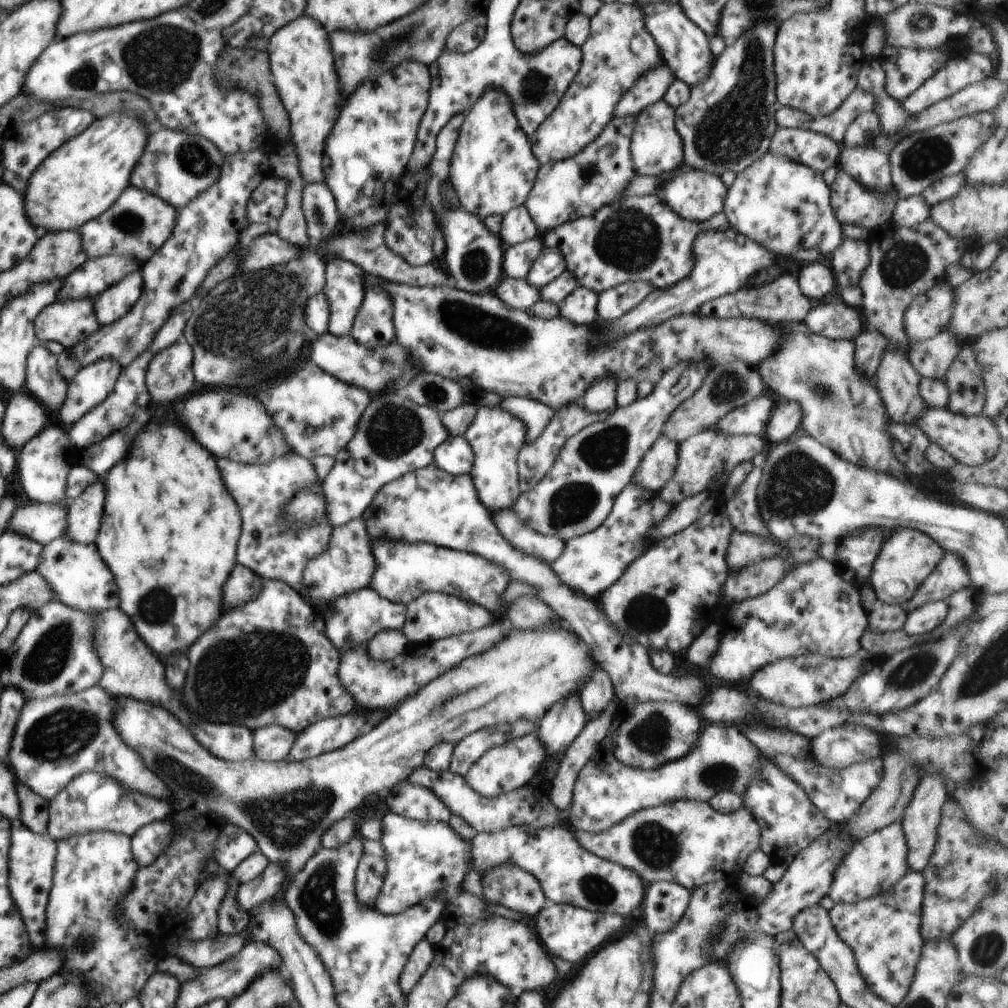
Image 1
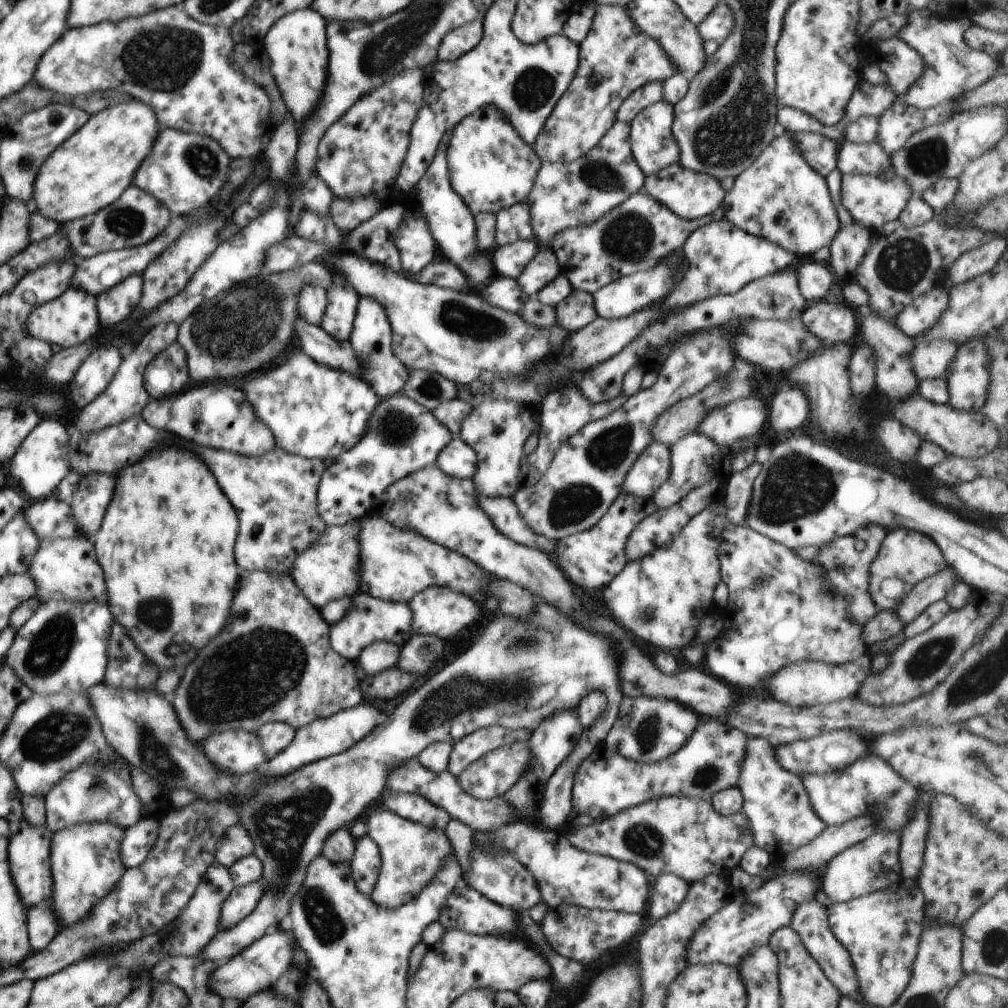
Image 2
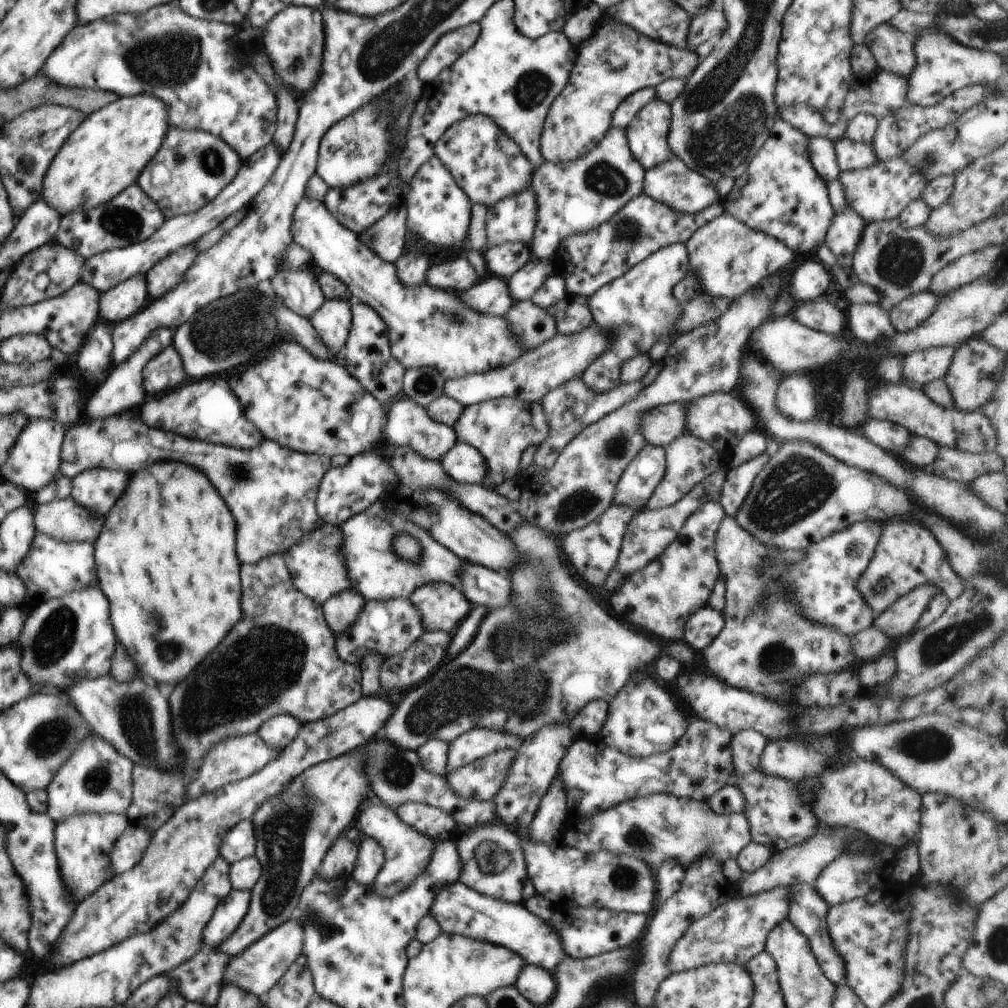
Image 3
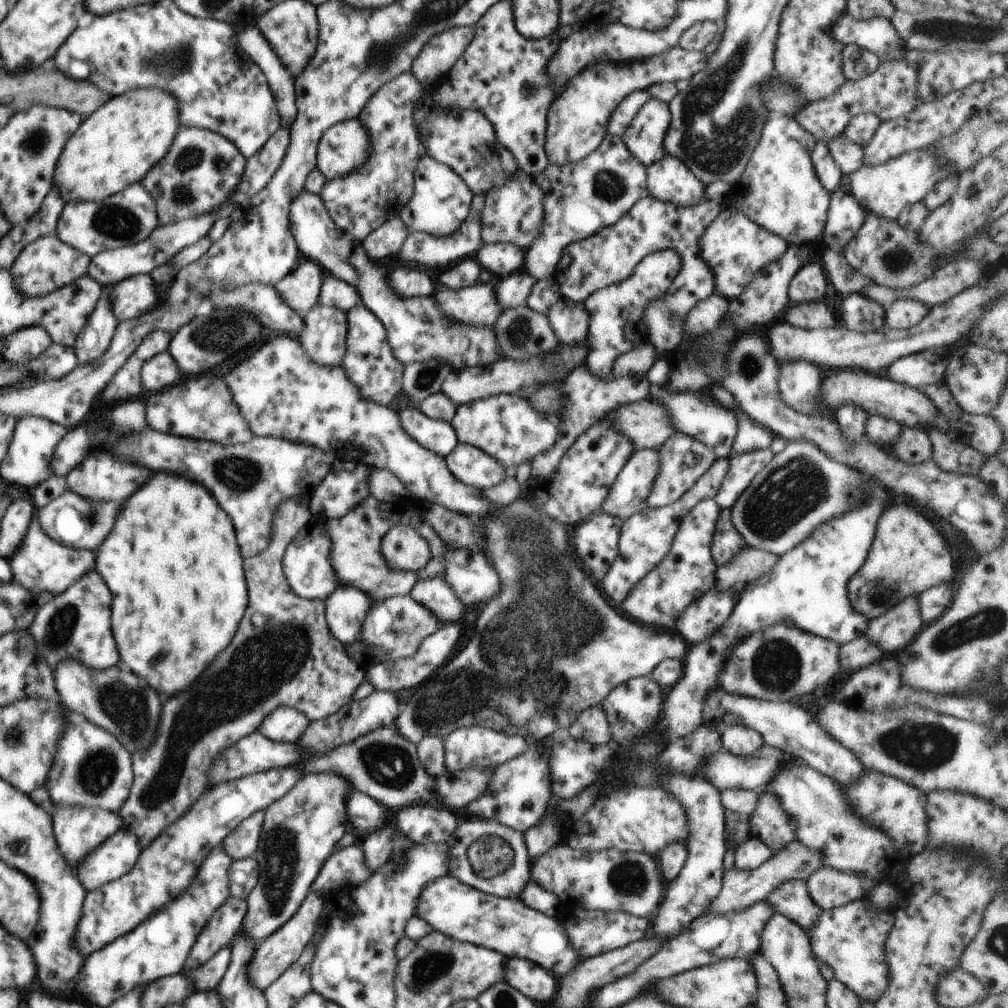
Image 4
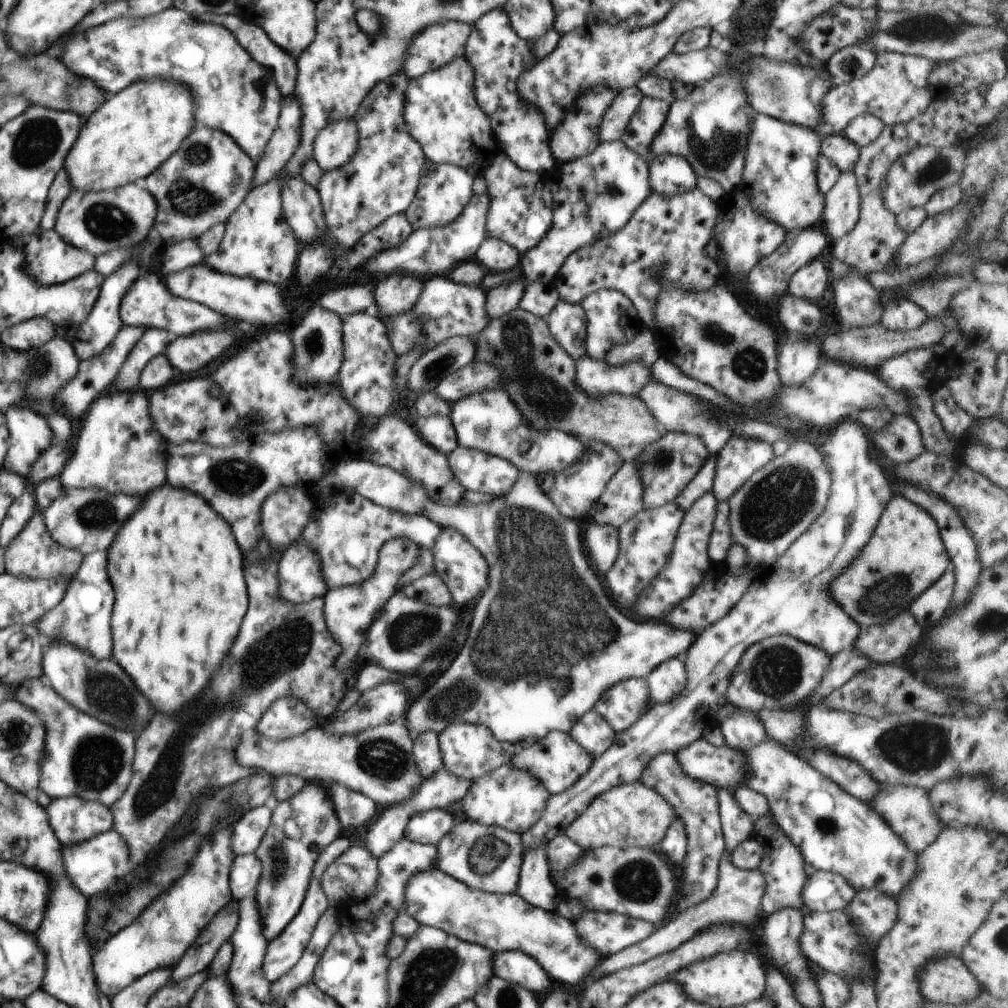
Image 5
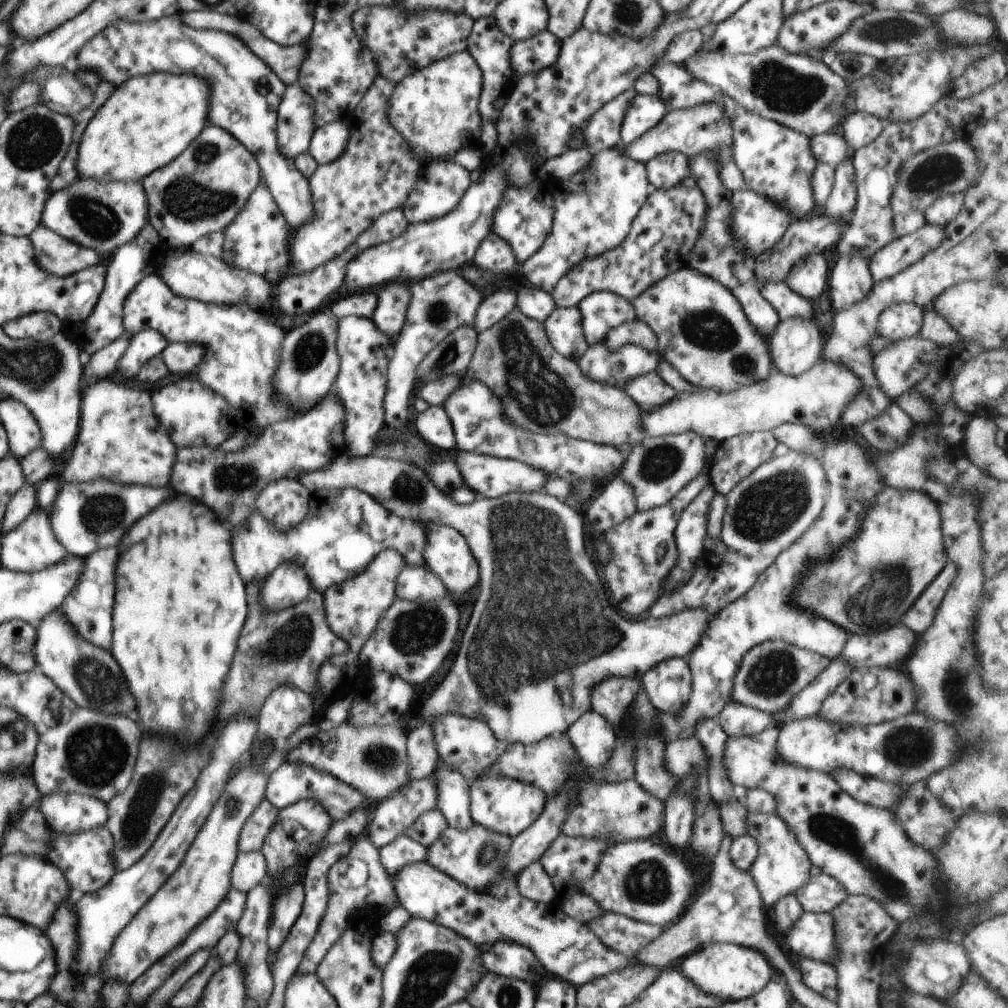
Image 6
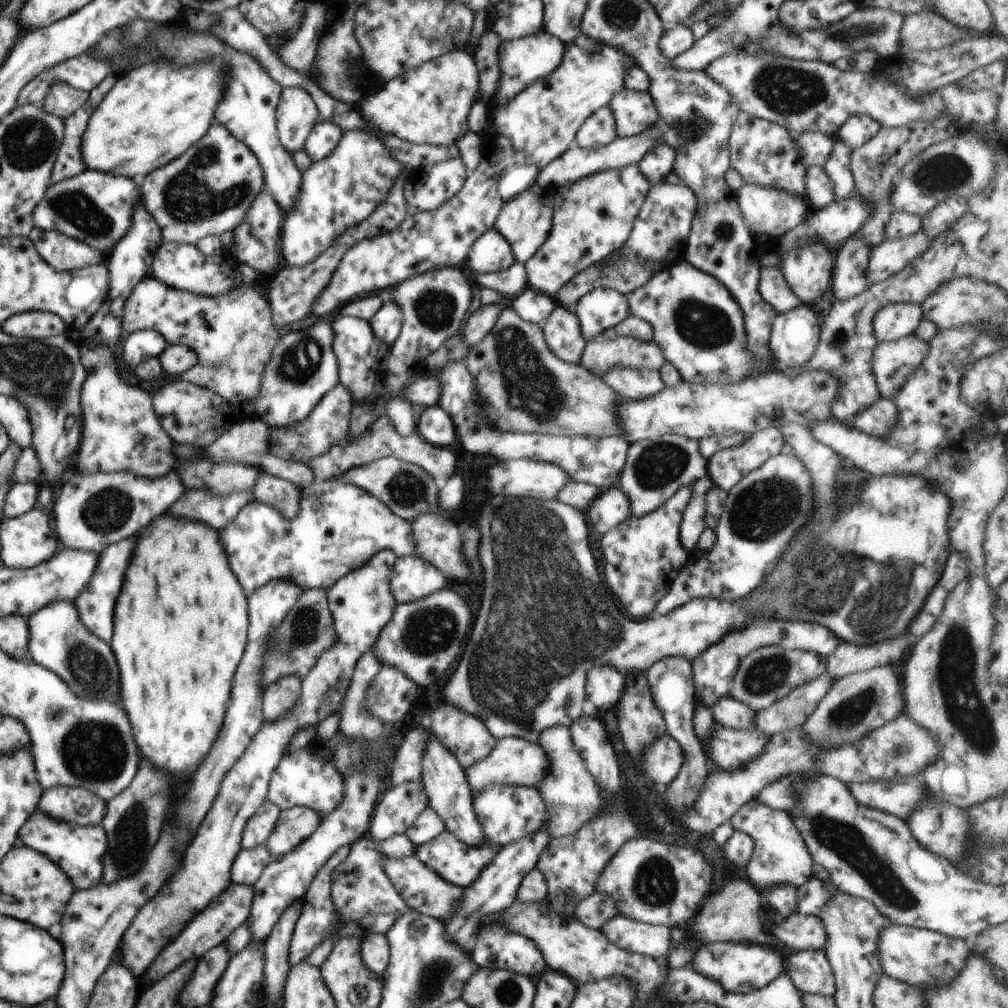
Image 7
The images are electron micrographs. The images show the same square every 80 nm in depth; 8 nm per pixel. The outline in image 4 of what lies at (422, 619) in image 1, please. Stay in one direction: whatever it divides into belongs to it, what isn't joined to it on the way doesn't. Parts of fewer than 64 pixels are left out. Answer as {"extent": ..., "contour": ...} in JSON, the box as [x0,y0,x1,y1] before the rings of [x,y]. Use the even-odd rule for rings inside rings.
{"extent":[409,578,463,623],"contour":[[[433,578],[418,581],[409,594],[416,602],[430,609],[440,623],[456,623],[463,617],[463,602],[456,596],[446,579]]]}

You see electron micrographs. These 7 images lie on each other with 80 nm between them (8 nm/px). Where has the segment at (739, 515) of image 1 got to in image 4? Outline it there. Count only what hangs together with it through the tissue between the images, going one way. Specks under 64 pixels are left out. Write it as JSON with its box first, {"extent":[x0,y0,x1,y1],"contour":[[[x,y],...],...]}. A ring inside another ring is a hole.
{"extent":[713,449,775,509],"contour":[[[768,449],[755,450],[735,457],[728,456],[729,469],[722,481],[719,493],[713,498],[721,509],[731,508],[740,495],[748,488],[752,478],[756,476],[775,454]]]}

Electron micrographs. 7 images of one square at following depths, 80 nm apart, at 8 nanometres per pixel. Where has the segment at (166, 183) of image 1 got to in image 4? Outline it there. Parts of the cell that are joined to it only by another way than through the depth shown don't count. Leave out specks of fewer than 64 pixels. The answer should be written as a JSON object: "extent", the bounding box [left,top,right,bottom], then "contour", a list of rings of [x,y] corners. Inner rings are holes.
{"extent":[140,127,247,225],"contour":[[[182,127],[171,142],[171,149],[144,175],[140,184],[148,191],[157,206],[159,225],[200,216],[227,203],[231,192],[237,188],[247,160],[227,138],[208,129]]]}

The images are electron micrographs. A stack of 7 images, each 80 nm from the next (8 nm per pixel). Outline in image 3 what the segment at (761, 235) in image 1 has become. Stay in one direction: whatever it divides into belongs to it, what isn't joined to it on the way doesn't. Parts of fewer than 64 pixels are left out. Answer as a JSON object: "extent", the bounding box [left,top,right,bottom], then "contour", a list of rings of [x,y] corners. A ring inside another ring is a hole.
{"extent":[721,118,836,256],"contour":[[[777,118],[766,142],[760,147],[746,172],[735,179],[732,190],[721,202],[725,212],[736,220],[783,242],[798,256],[807,256],[808,252],[812,252],[816,246],[825,242],[828,229],[836,214],[828,197],[827,184],[812,166],[808,145],[809,137],[796,130],[790,123]]]}

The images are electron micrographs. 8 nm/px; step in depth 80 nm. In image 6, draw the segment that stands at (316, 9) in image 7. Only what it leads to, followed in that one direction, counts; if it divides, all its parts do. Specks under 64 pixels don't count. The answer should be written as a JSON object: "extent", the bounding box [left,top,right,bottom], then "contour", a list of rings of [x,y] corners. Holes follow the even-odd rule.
{"extent":[180,11,306,86],"contour":[[[192,11],[180,13],[180,16],[185,23],[188,23],[195,29],[216,29],[230,34],[236,34],[260,60],[264,60],[278,74],[278,78],[280,78],[285,86],[286,84],[290,86],[290,84],[294,84],[298,80],[298,70],[300,70],[300,64],[302,64],[302,60],[306,56],[306,48],[304,46],[292,46],[292,48],[278,46],[272,40],[268,40],[266,36],[262,36],[262,32],[258,32],[258,28],[254,28],[252,23],[248,24],[248,21],[239,16],[220,14],[214,11]]]}

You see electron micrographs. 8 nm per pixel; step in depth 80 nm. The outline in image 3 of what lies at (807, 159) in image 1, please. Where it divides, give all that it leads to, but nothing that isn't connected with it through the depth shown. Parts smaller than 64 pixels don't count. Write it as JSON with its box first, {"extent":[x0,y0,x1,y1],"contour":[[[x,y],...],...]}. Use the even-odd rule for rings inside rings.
{"extent":[809,137,840,184],"contour":[[[809,137],[809,157],[820,178],[828,184],[840,174],[833,141],[824,137]]]}

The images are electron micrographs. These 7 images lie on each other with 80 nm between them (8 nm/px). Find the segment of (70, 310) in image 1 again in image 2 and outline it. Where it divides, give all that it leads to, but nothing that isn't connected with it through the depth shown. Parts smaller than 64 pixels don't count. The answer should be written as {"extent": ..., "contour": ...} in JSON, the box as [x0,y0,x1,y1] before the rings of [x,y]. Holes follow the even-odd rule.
{"extent":[27,286,102,349],"contour":[[[73,286],[58,298],[34,308],[27,322],[27,331],[32,337],[49,344],[59,344],[62,349],[78,346],[96,336],[100,330],[102,326],[97,313],[97,296],[74,289]]]}

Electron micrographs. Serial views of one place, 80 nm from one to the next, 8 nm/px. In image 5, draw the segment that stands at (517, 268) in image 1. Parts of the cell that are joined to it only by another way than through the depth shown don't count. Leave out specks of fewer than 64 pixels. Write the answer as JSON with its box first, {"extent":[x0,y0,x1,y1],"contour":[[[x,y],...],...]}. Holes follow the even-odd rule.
{"extent":[474,237,522,273],"contour":[[[488,237],[478,249],[474,260],[489,273],[508,272],[520,266],[522,256],[507,242]]]}

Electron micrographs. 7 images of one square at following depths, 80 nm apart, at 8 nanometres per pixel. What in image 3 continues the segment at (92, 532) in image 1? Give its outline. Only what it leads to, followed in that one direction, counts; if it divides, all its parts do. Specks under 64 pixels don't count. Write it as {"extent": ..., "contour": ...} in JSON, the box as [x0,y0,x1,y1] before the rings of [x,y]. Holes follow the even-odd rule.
{"extent":[72,468,128,518],"contour":[[[98,468],[77,474],[72,482],[72,498],[89,510],[94,518],[98,518],[105,515],[122,496],[128,476],[124,472]]]}

